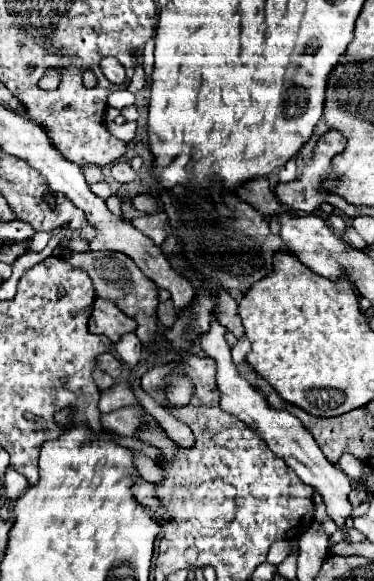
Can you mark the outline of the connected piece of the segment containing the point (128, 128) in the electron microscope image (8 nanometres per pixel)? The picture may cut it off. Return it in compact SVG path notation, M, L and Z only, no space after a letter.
M110 122L110 124L106 124L106 130L108 130L112 136L116 136L116 138L120 138L120 140L124 140L124 142L130 142L130 140L134 138L134 132L136 132L136 122L124 122L122 126Z

